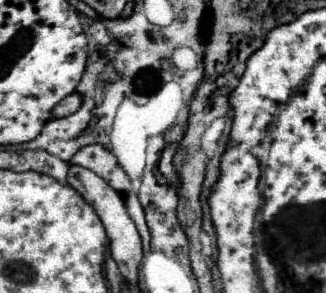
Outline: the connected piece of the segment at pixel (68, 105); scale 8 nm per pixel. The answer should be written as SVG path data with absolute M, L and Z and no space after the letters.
M73 93L73 95L69 95L69 97L65 97L57 107L53 107L53 111L51 111L51 119L59 119L59 117L67 117L67 115L71 115L71 113L75 113L77 109L79 109L79 105L81 105L81 97L77 95L77 93Z

